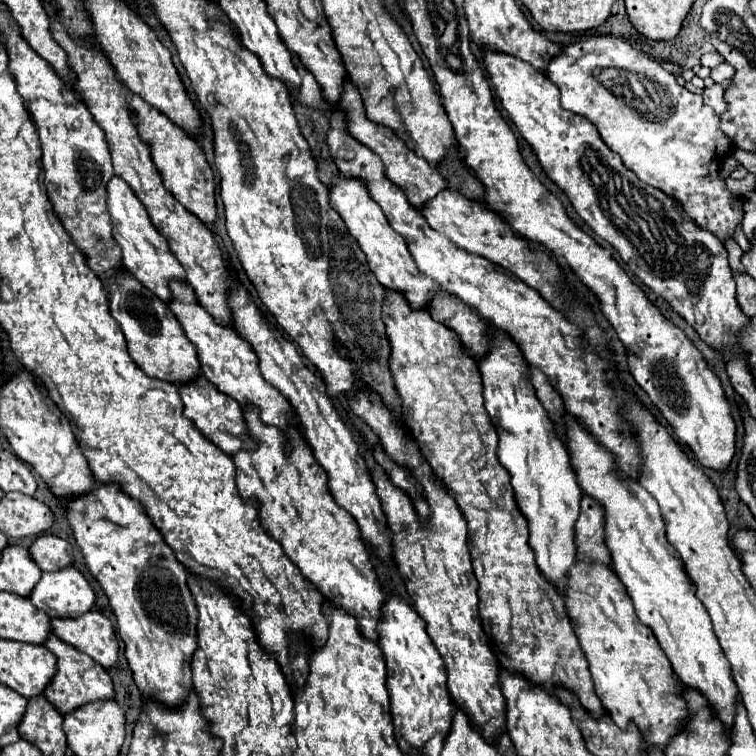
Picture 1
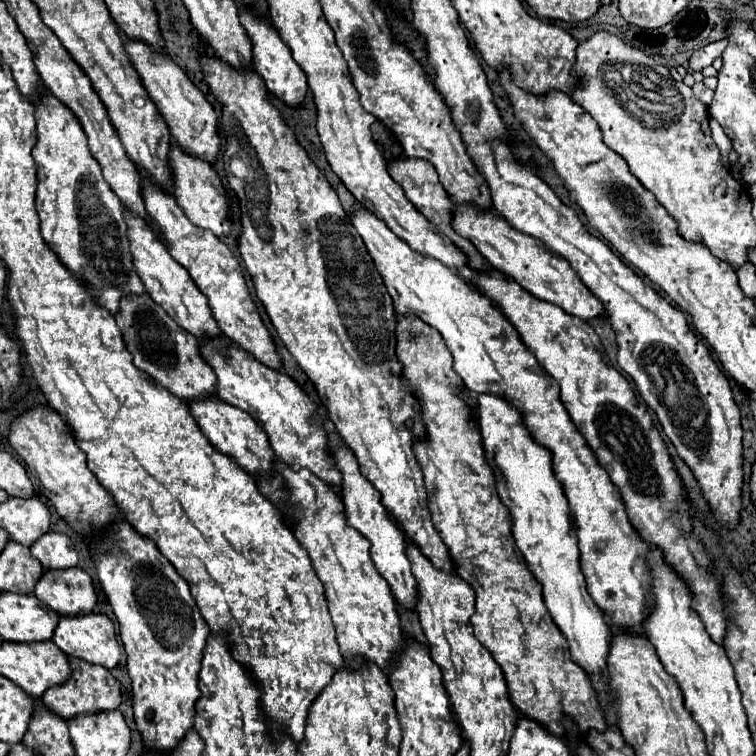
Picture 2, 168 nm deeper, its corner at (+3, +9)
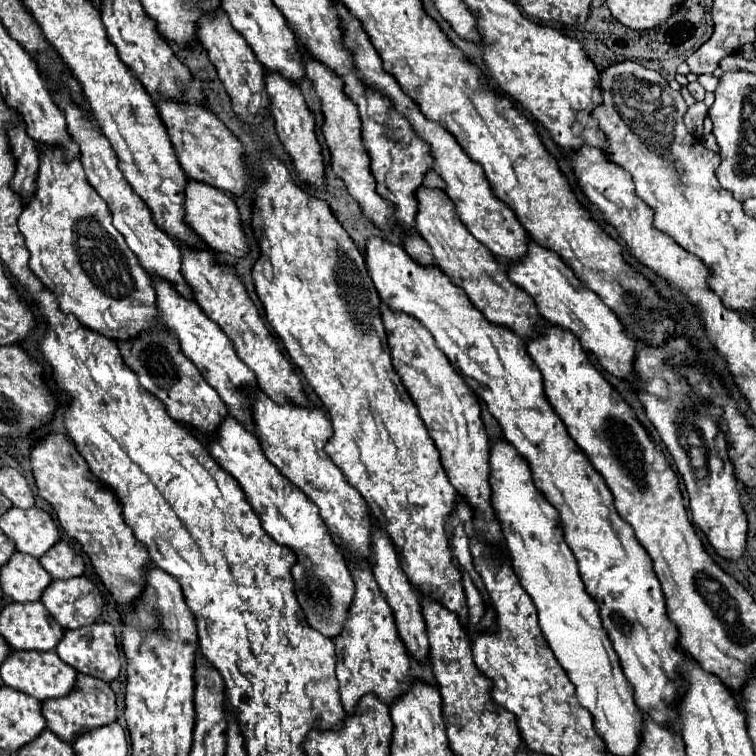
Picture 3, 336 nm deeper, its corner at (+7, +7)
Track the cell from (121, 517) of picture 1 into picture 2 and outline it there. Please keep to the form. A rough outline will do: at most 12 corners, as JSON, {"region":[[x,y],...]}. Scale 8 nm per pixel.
{"region":[[124,512],[90,556],[146,748],[194,724],[210,628]]}

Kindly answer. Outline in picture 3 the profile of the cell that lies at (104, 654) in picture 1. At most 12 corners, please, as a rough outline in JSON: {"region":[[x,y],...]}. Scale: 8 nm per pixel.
{"region":[[114,626],[66,630],[56,652],[74,670],[116,680]]}

